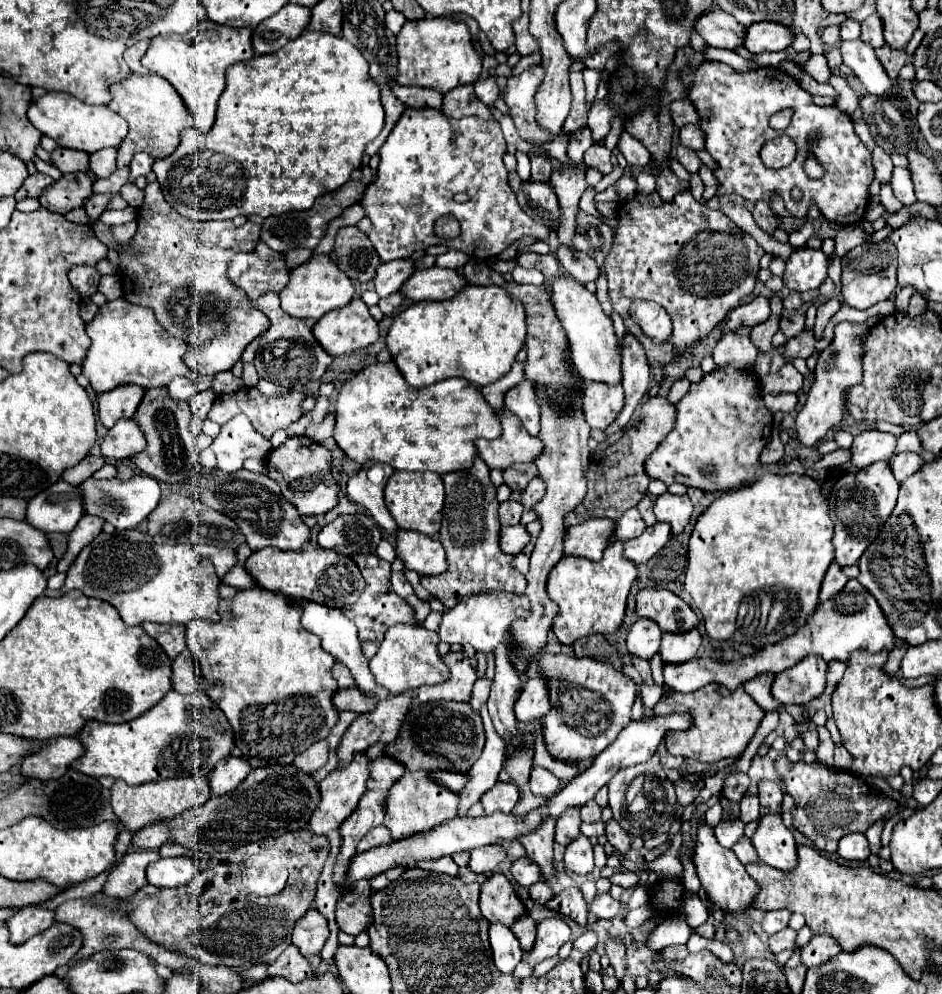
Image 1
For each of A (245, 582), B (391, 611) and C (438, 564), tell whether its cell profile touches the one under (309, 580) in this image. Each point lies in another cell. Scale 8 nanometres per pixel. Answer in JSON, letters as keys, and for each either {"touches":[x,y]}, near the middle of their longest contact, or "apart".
{"A":{"touches":[251,575]},"B":{"touches":[364,581]},"C":"apart"}

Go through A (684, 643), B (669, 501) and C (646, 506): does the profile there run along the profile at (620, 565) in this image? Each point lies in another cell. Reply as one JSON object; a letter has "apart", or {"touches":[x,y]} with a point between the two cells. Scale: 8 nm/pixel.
{"A":"apart","B":"apart","C":"apart"}

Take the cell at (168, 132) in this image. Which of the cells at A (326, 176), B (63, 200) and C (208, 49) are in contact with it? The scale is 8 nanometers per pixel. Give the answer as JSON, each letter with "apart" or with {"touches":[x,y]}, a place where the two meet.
{"A":{"touches":[177,146]},"B":"apart","C":{"touches":[176,92]}}

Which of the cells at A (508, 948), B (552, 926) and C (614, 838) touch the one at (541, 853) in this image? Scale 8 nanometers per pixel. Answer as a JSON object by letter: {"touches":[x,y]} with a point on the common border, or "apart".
{"A":"apart","B":"apart","C":"apart"}

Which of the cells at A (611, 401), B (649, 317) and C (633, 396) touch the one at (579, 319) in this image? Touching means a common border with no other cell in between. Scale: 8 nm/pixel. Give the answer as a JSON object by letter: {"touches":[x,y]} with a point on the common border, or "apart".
{"A":{"touches":[602,382]},"B":"apart","C":{"touches":[621,369]}}

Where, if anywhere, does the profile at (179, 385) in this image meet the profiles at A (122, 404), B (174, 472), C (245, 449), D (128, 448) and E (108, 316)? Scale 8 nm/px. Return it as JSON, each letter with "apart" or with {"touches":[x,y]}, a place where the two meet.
{"A":"apart","B":{"touches":[173,398]},"C":"apart","D":"apart","E":{"touches":[177,376]}}

